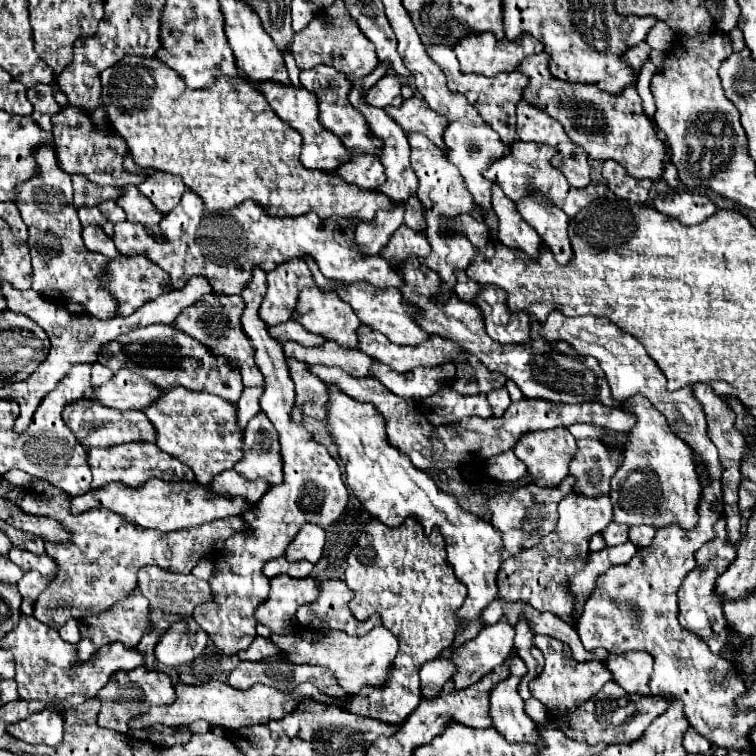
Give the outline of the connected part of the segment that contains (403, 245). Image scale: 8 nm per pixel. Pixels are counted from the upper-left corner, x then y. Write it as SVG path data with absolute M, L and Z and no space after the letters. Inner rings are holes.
M400 226L394 236L390 238L388 246L384 248L384 252L380 252L380 256L392 266L396 268L402 260L406 260L406 256L418 256L418 258L426 258L430 252L430 244L424 236L424 232L414 232L406 226Z

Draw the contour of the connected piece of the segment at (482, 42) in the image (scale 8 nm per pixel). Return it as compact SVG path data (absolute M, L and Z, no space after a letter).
M468 34L452 46L458 56L460 70L466 74L496 76L500 72L516 70L516 66L528 56L522 40L496 40L488 34Z

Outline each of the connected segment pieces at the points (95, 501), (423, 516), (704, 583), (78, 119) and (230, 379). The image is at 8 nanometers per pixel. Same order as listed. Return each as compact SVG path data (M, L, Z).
M152 478L144 486L138 486L138 488L112 482L102 488L90 490L82 496L70 498L70 508L76 514L82 514L92 508L108 508L112 512L126 516L126 520L140 524L142 528L160 530L160 532L174 532L180 528L200 526L216 518L242 514L250 508L242 498L208 498L206 492L208 492L208 486L202 486L198 482L192 482L192 484L190 482L164 482L164 480Z
M326 384L326 390L326 428L338 448L340 460L346 466L346 484L358 498L360 508L364 508L368 514L388 526L402 524L406 518L416 518L426 535L429 535L434 527L440 528L440 534L446 540L448 562L452 564L456 578L468 588L468 596L456 612L460 620L468 620L468 628L464 628L464 632L456 636L454 646L476 638L482 630L480 610L496 598L496 574L502 564L500 532L488 520L460 508L452 494L442 492L424 470L414 468L408 456L392 448L384 430L384 418L380 416L380 412L376 412L372 404L352 400L348 394L340 392L336 384Z
M720 520L716 524L716 538L710 540L708 544L704 544L696 552L696 568L686 576L686 580L684 580L684 584L678 592L678 608L680 608L678 620L680 620L680 626L698 634L702 640L710 642L710 650L714 654L720 652L720 648L726 644L726 640L732 642L732 644L742 642L730 630L726 630L726 620L724 620L724 614L722 614L722 602L714 594L716 578L728 568L728 564L732 564L734 558L736 558L736 548L726 544L726 524L724 524L724 520Z
M74 106L62 108L58 114L52 116L52 126L54 126L52 134L54 134L54 150L56 150L58 164L70 176L82 174L96 186L114 186L114 188L122 188L126 184L140 184L146 180L146 176L128 174L122 168L122 158L128 150L126 142L118 134L96 132L92 120L84 110Z
M168 324L140 326L124 336L118 336L100 348L98 362L112 370L128 368L132 372L140 372L140 376L152 380L160 388L184 386L194 392L216 394L230 402L236 402L244 388L240 382L240 372L230 360L224 356L214 356L204 344L196 342L184 332L170 328Z

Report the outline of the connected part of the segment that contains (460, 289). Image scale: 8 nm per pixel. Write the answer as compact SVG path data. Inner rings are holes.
M464 270L456 272L456 278L458 278L458 282L456 282L456 286L454 286L454 294L456 294L460 300L464 300L464 302L476 304L476 294L480 292L480 284L476 284L474 280L470 280Z

